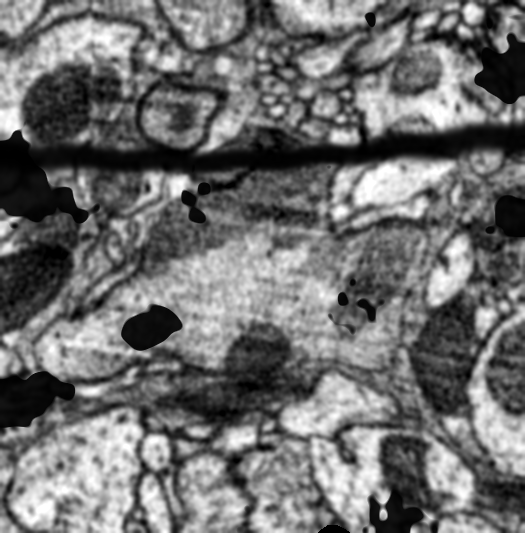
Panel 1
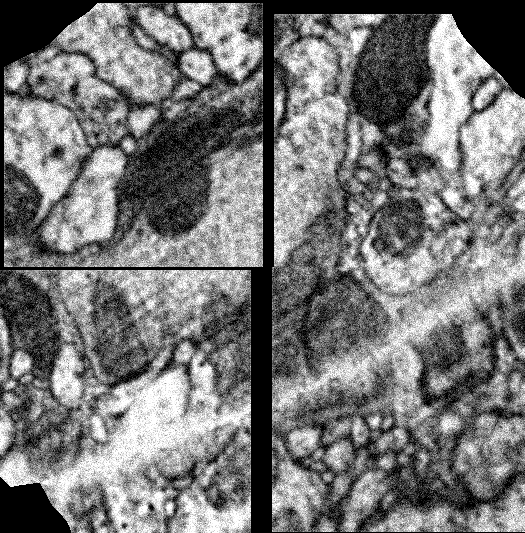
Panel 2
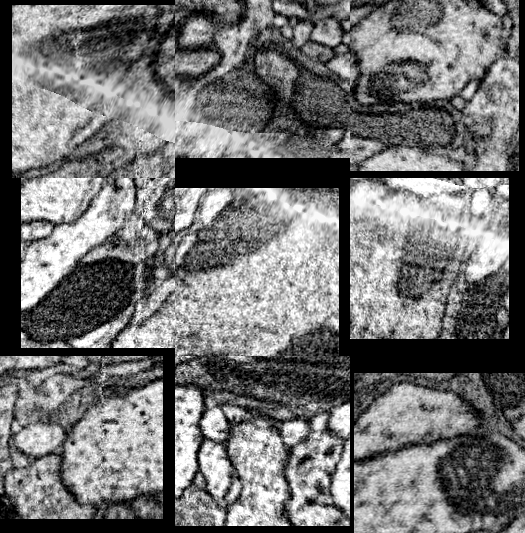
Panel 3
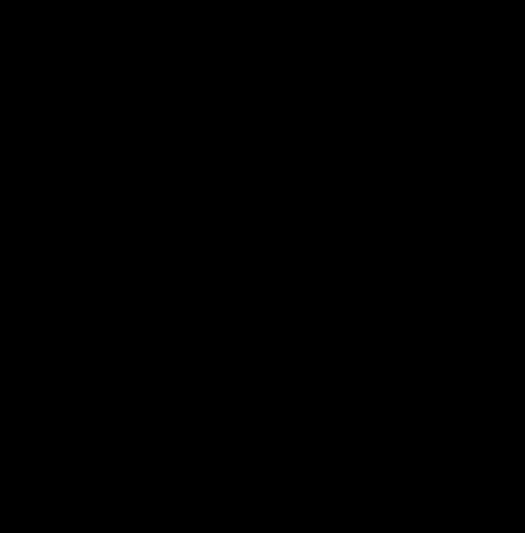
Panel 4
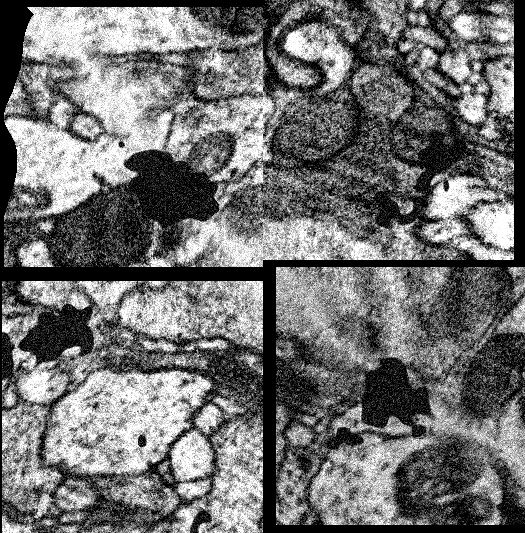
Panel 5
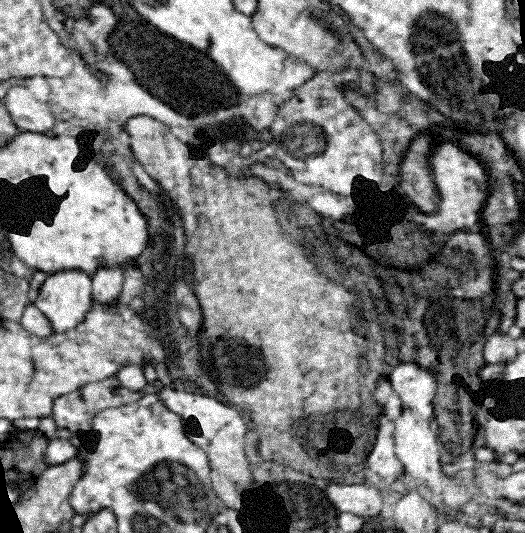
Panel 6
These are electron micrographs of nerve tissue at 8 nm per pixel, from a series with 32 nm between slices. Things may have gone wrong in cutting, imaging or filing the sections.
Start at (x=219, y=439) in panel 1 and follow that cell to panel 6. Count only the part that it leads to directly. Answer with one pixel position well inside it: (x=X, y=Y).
(x=132, y=375)

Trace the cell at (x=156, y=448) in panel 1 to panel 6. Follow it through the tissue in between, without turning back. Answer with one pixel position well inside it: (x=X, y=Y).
(x=106, y=286)

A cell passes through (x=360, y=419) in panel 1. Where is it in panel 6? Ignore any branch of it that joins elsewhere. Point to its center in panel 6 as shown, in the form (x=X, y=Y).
(x=213, y=427)

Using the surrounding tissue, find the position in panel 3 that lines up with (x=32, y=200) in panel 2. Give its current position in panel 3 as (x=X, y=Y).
(x=449, y=463)

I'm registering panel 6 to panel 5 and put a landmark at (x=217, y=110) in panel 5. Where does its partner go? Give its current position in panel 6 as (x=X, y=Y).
(x=342, y=111)

